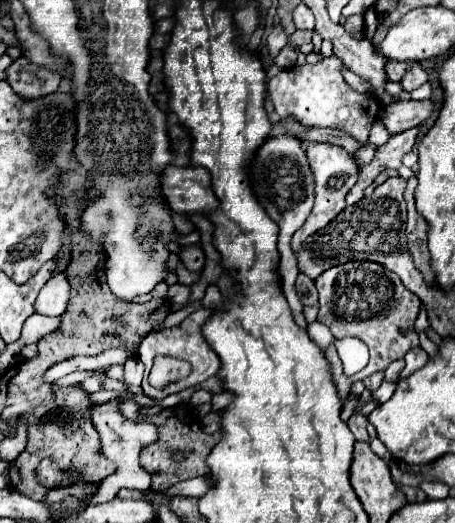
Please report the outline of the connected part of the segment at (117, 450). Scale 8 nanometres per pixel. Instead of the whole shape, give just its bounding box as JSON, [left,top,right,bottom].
[91,399,157,505]

